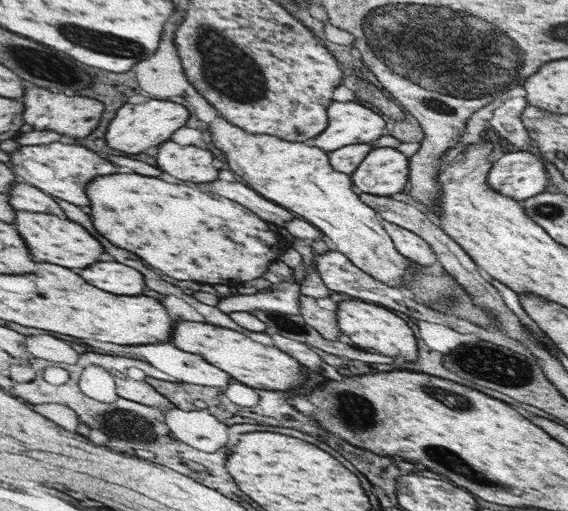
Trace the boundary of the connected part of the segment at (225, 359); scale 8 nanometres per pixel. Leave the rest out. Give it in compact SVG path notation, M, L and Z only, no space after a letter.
M178 322L172 332L172 344L176 344L180 350L202 356L208 364L218 366L234 380L238 380L238 383L252 388L288 392L286 390L305 383L305 375L308 375L307 372L304 372L303 366L297 361L297 358L288 356L274 345L267 346L242 333L210 326L210 324Z

